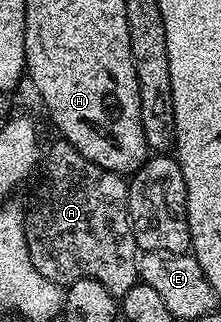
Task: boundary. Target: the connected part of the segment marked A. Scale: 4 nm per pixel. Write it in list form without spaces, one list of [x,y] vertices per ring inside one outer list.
[[[56,140],[51,151],[45,154],[42,155],[41,169],[38,171],[39,187],[35,190],[35,199],[31,207],[26,207],[23,215],[25,240],[33,268],[37,268],[45,280],[53,280],[64,288],[82,278],[92,278],[105,284],[116,300],[122,299],[123,294],[139,281],[141,253],[139,245],[135,243],[127,207],[128,179],[93,164],[93,160],[85,160],[85,156],[81,156],[73,144],[62,140]]]

